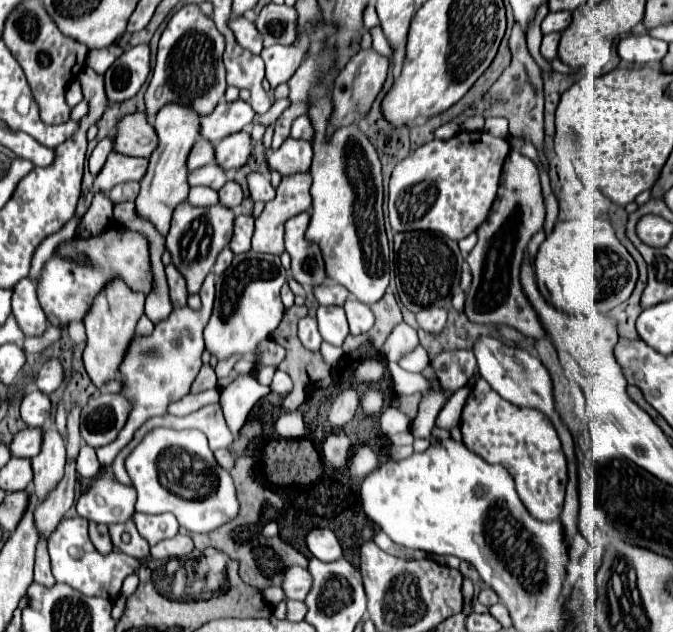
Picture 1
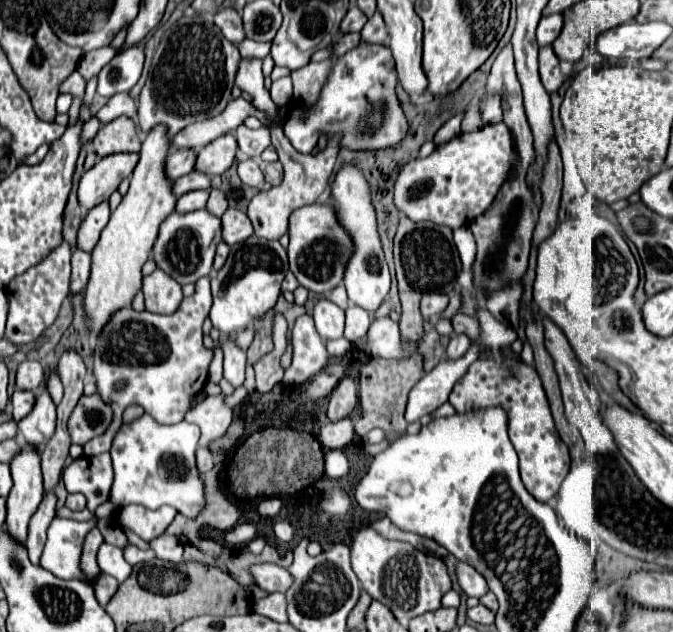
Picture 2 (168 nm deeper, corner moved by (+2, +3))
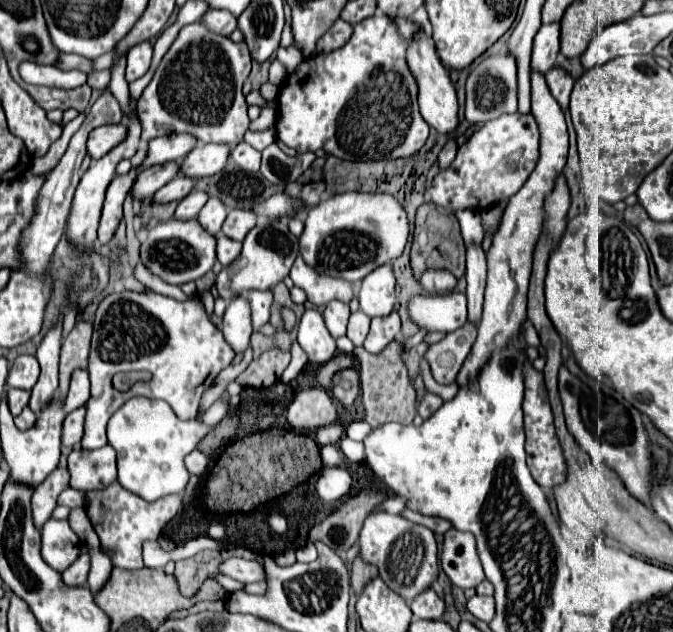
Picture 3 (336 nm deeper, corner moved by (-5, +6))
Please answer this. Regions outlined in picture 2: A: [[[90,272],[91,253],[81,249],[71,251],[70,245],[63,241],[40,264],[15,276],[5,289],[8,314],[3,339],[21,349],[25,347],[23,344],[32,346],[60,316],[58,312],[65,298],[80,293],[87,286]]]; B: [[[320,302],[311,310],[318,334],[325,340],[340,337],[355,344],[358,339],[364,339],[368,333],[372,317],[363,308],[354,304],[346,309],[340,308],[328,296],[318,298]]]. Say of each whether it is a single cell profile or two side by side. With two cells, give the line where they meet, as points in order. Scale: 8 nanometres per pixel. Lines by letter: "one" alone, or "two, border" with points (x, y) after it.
A: two, border (72, 251), (70, 254), (70, 279), (68, 286), (70, 294)
B: two, border (345, 309), (344, 323), (343, 336)

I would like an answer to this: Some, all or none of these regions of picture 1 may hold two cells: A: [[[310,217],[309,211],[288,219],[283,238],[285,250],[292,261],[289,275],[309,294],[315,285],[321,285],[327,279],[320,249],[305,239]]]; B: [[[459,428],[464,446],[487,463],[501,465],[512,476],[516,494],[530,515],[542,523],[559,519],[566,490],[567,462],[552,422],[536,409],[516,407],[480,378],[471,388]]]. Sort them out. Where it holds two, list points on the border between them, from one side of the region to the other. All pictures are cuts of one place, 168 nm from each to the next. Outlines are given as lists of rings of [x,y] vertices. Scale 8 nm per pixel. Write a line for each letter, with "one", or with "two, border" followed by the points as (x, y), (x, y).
A: one
B: one

